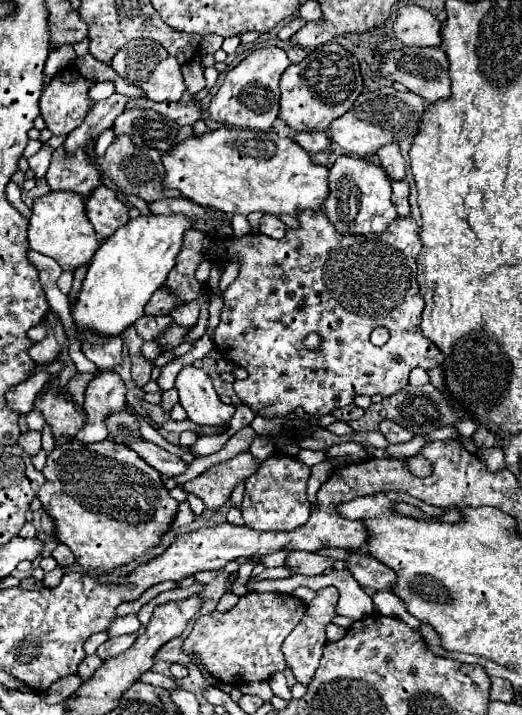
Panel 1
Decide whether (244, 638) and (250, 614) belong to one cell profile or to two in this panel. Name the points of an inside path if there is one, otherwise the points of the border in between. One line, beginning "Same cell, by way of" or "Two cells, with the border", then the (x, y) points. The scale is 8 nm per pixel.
Same cell, by way of (242, 625)

